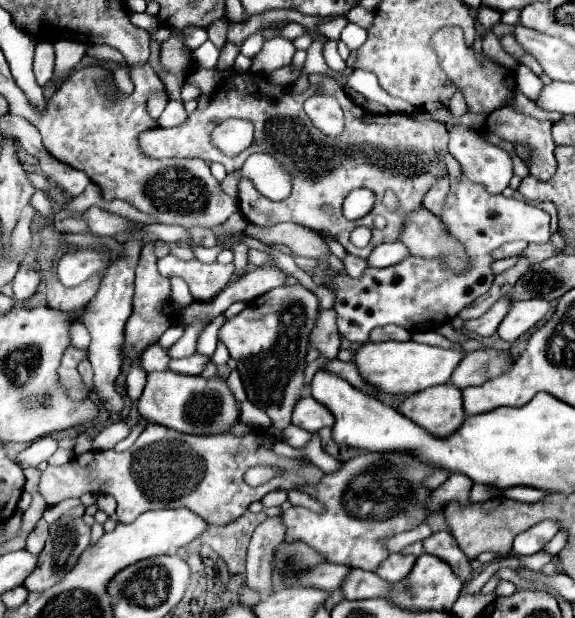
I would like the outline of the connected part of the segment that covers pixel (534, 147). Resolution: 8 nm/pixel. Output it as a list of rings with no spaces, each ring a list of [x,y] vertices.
[[[502,106],[498,110],[494,110],[492,114],[488,114],[486,118],[486,130],[496,134],[498,138],[502,140],[508,140],[512,144],[522,144],[528,152],[528,168],[530,168],[530,174],[538,180],[550,180],[556,172],[556,158],[554,158],[554,140],[552,140],[552,122],[548,120],[536,120],[532,116],[526,116],[526,114],[520,114],[516,112],[512,106]]]

